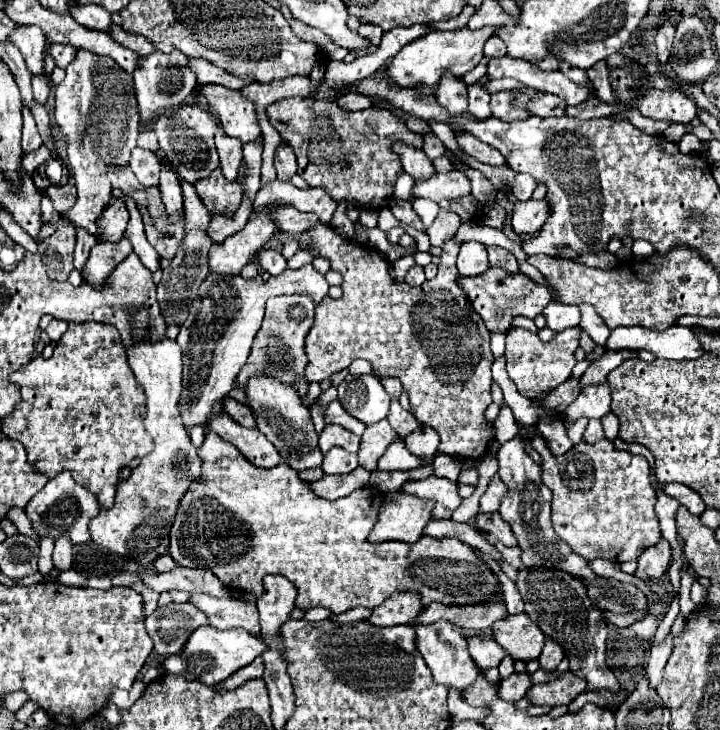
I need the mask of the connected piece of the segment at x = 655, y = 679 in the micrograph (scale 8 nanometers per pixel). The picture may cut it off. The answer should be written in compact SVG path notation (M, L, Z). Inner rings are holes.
M668 632L668 636L664 638L664 642L660 644L652 644L652 654L650 654L650 662L646 666L646 674L650 678L652 688L656 688L662 680L662 670L670 658L672 652L672 634Z

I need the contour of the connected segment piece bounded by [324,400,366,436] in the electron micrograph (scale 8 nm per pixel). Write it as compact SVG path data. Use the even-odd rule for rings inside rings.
M338 400L330 402L330 406L324 410L324 422L326 422L326 424L338 424L338 426L342 426L342 428L346 428L346 430L358 434L358 436L362 436L362 432L364 432L364 428L366 428L360 420L354 420L354 416L350 416L350 414L342 408L342 404L338 404Z

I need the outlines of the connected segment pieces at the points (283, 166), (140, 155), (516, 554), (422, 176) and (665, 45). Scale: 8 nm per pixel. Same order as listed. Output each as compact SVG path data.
M280 144L276 150L274 166L278 170L280 180L290 180L296 174L296 156L288 144Z
M136 148L132 152L130 166L132 166L132 170L134 170L134 174L136 174L136 178L142 186L158 186L160 164L158 164L156 156L150 150Z
M496 544L496 548L498 548L498 552L502 552L502 556L506 556L506 562L510 566L514 566L514 568L522 566L522 562L520 562L520 548L506 548L504 544Z
M394 142L392 144L392 152L396 152L400 156L402 168L414 180L426 180L426 178L436 174L434 166L432 166L432 160L428 160L428 156L424 154L422 148L416 148L416 146L410 146L410 144L402 144L402 142Z
M662 22L662 28L658 28L658 32L656 32L656 48L658 48L660 66L664 66L668 62L674 34L676 34L676 24L674 22Z

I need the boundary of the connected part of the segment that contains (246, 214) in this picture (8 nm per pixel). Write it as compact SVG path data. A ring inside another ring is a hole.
M243 193L242 202L233 217L214 216L214 218L210 220L210 228L206 230L206 234L208 234L210 240L212 240L212 244L224 242L230 234L242 230L248 222L252 211L252 202L250 202L250 199Z

